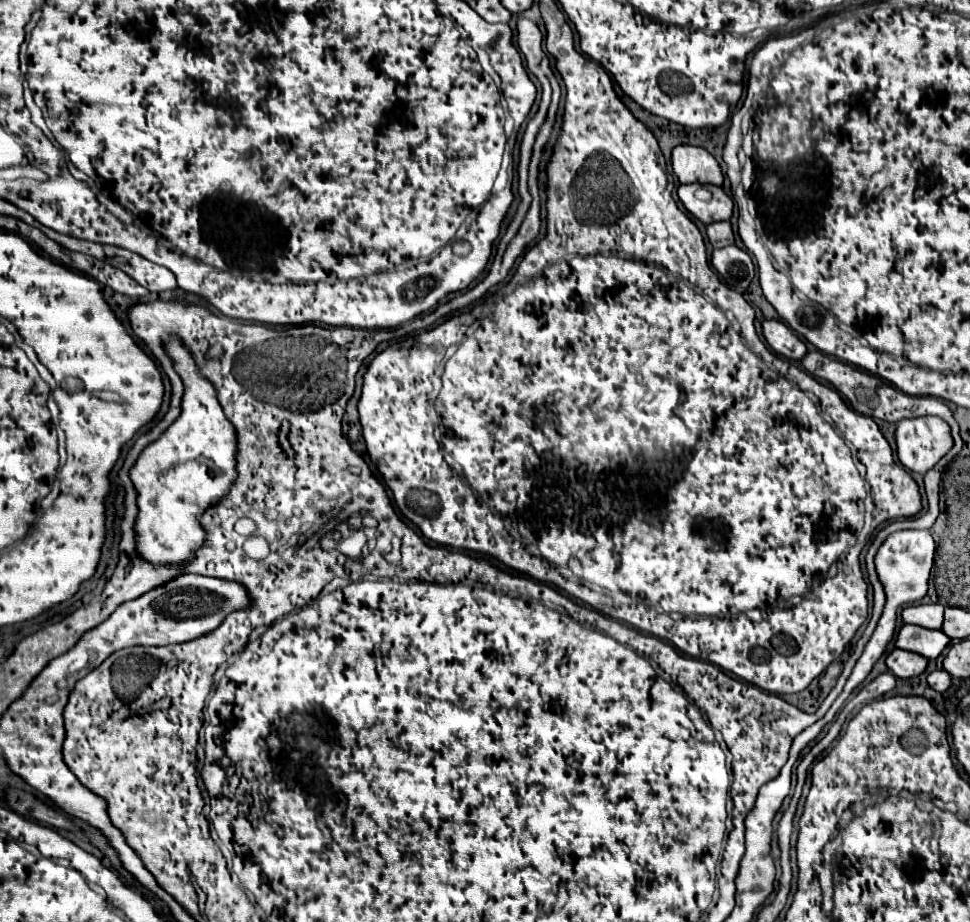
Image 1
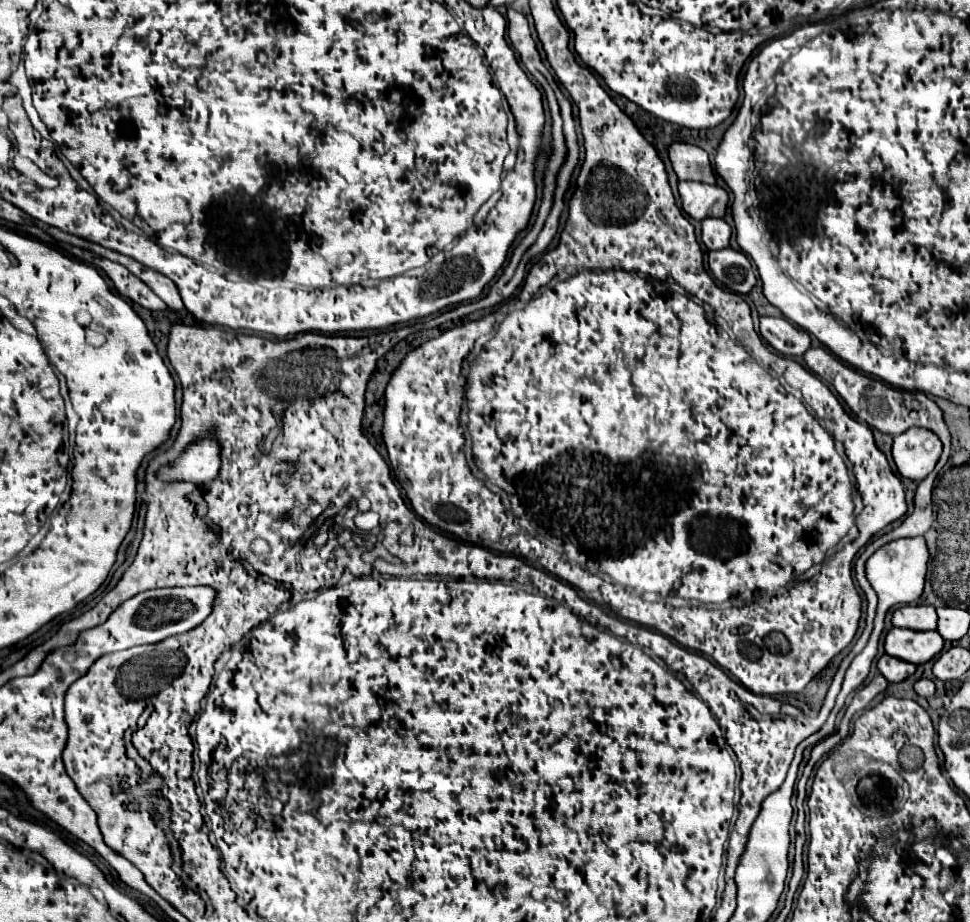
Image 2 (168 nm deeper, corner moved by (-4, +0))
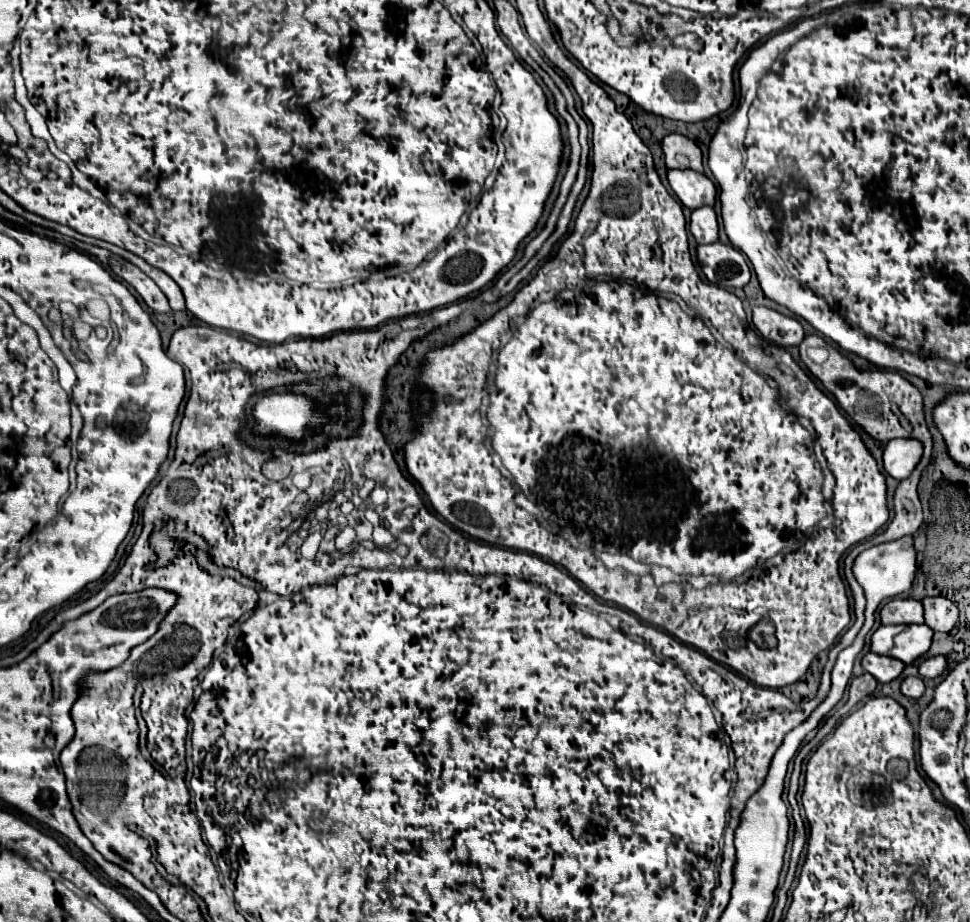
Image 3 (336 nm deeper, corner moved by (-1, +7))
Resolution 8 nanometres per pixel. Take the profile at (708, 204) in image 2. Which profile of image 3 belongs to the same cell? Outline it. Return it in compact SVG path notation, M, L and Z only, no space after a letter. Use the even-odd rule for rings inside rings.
M668 170L668 184L676 198L690 210L714 206L716 186L710 178L694 170Z

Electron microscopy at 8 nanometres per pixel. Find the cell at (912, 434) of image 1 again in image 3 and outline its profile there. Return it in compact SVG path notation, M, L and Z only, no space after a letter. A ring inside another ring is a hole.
M894 440L884 448L884 470L894 480L904 480L910 476L914 466L920 462L922 444L918 440Z

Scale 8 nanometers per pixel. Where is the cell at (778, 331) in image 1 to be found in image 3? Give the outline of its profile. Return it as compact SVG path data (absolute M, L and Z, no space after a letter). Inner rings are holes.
M755 306L752 310L752 322L762 338L776 346L796 346L804 340L802 324L796 318L788 318L774 309Z

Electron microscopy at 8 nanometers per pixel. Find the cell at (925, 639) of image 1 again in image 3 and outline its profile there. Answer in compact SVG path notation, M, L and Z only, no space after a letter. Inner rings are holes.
M900 624L900 626L880 626L872 634L870 650L880 656L890 656L912 664L916 658L928 652L932 644L932 630L926 624Z

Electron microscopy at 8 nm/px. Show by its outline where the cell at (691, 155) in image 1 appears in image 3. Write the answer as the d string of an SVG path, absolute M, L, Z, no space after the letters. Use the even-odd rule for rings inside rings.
M668 134L662 140L662 152L668 168L690 168L702 172L702 152L694 140L682 134Z

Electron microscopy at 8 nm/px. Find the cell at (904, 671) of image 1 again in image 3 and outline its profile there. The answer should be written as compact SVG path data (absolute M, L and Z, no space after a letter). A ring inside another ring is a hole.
M868 652L868 654L862 658L862 668L864 668L864 672L868 672L870 676L874 676L878 682L886 684L886 682L892 682L894 678L898 678L898 676L902 674L904 664L902 664L900 660L896 660L896 658Z

